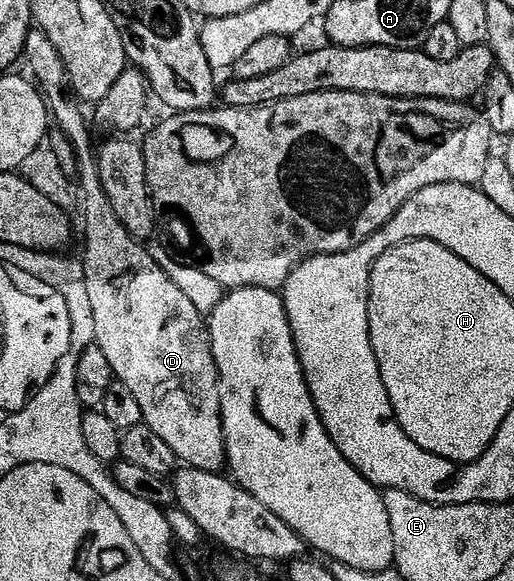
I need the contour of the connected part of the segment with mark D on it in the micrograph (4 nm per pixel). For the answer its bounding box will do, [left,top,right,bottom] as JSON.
[24,28,226,472]

